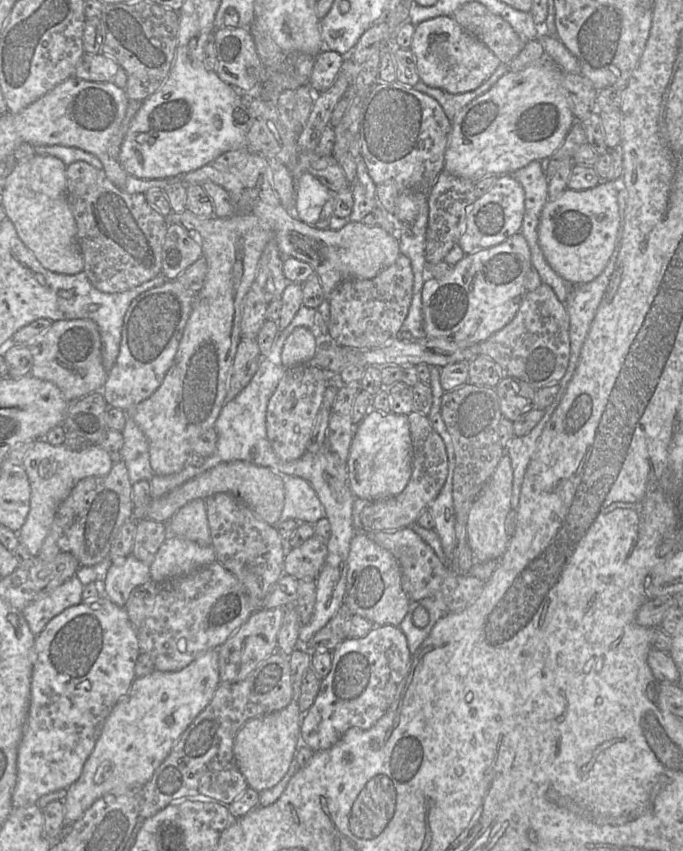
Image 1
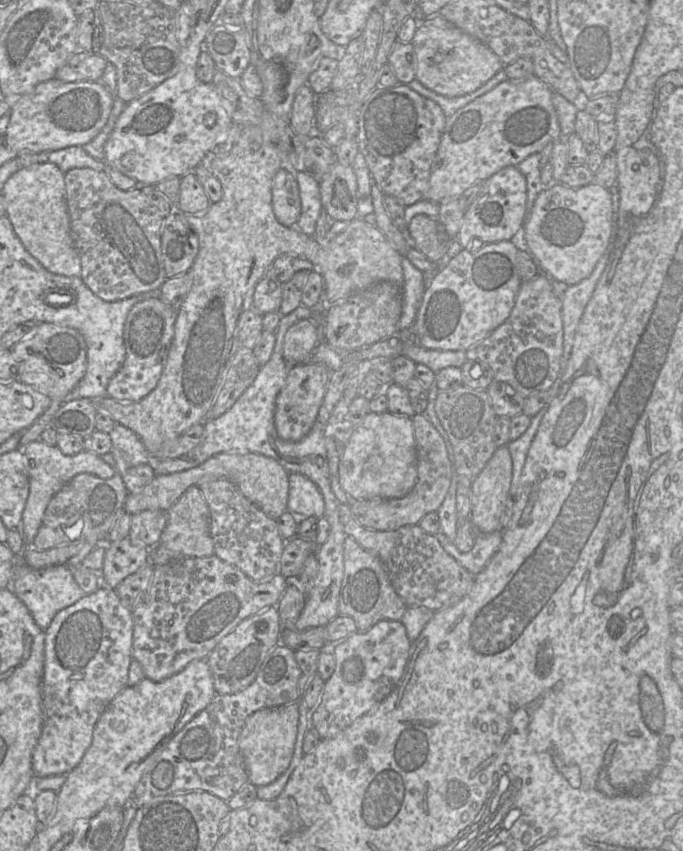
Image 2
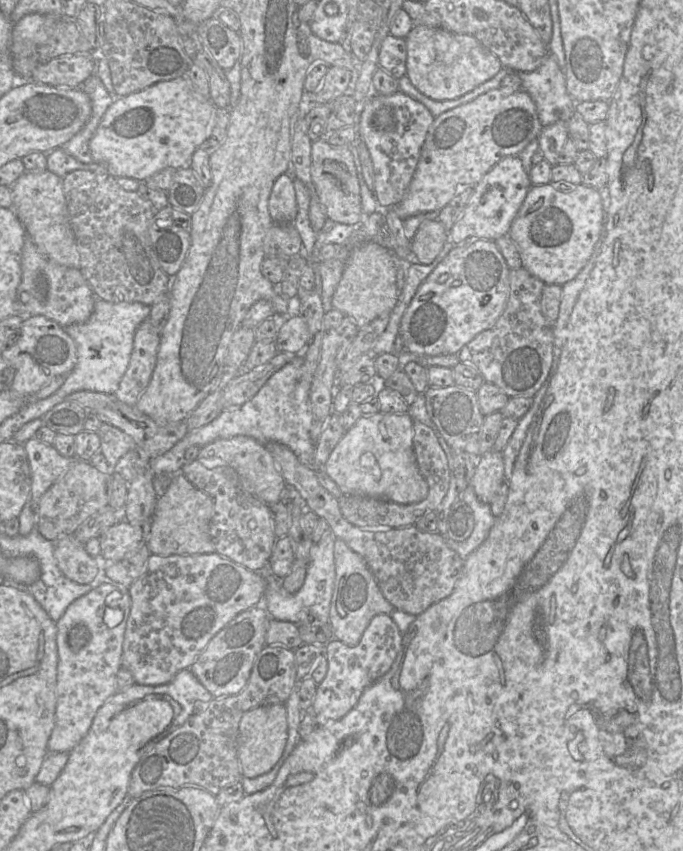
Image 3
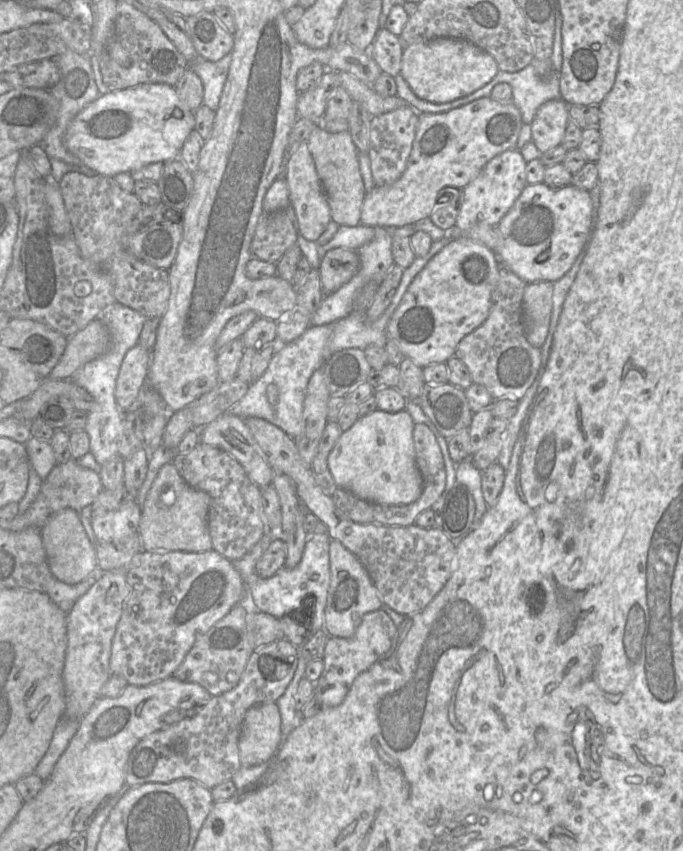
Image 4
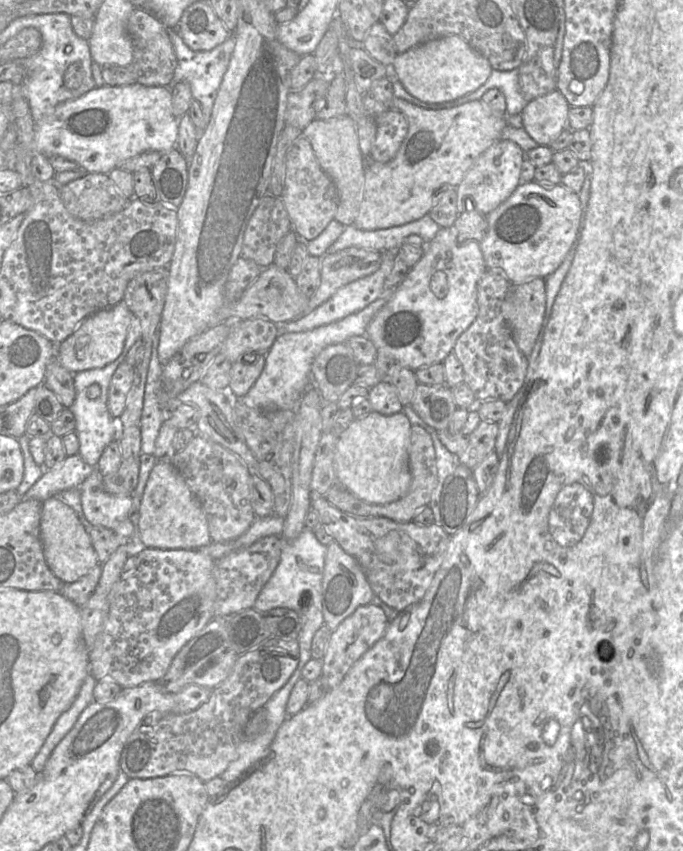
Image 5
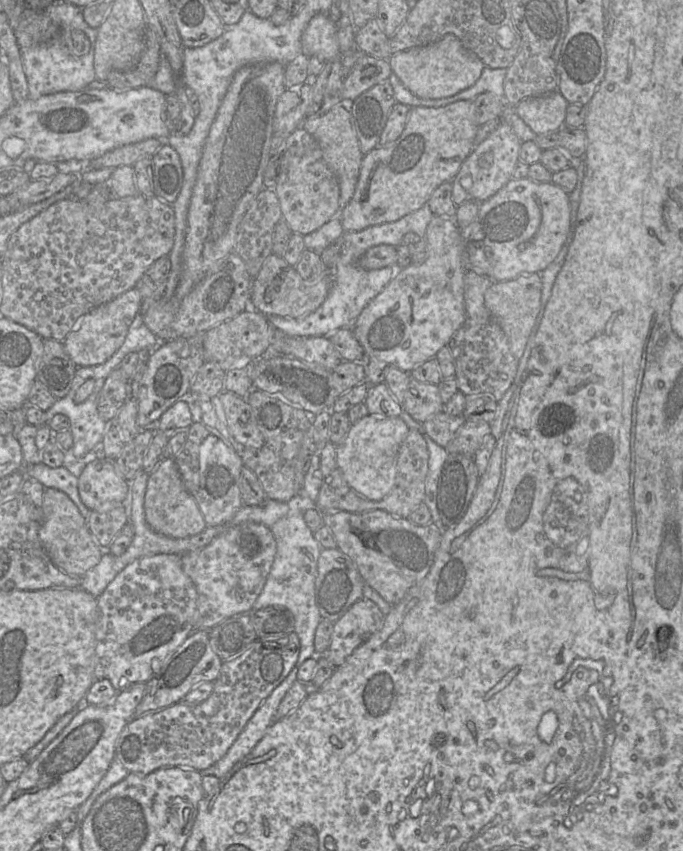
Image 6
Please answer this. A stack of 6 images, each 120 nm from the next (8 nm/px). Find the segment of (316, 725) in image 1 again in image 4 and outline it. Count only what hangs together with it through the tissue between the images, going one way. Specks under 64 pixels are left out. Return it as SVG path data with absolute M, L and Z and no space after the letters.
M382 609L366 613L355 634L350 638L329 637L324 650L324 669L315 683L315 695L321 701L322 708L338 707L345 700L354 680L362 672L369 669L377 660L391 648L393 639L397 633L397 627L385 611Z

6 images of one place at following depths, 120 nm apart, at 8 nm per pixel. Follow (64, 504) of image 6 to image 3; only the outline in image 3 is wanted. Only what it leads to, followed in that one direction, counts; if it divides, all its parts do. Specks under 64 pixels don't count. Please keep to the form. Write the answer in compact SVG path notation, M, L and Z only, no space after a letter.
M73 535L62 537L54 543L54 556L62 573L76 583L90 584L98 573L96 559L87 553L85 545L79 543Z

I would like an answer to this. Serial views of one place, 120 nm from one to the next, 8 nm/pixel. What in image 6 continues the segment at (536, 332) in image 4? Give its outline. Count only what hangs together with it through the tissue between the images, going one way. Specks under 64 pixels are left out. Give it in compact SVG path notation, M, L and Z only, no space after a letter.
M525 273L511 280L493 282L484 295L484 303L491 316L507 337L511 353L520 359L541 308L542 281L539 273Z

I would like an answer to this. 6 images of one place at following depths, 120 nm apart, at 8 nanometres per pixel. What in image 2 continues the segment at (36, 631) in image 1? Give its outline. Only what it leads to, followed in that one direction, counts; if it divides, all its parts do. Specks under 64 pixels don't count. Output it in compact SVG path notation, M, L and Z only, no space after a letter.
M16 557L16 566L10 588L28 608L36 624L44 631L49 627L59 611L75 604L86 595L75 581L69 567L59 565L34 569L26 565L20 557Z

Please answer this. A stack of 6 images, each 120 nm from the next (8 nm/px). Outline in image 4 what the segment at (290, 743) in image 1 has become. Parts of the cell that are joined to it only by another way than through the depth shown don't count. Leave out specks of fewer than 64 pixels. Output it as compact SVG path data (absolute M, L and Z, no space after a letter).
M276 702L251 707L245 714L239 739L241 766L270 761L279 750L281 714Z

